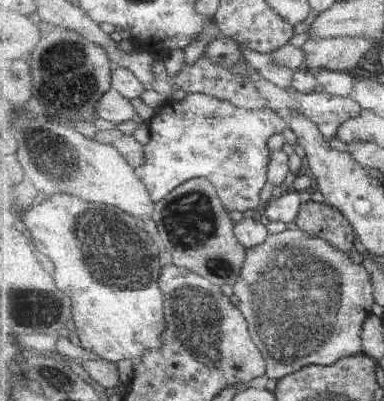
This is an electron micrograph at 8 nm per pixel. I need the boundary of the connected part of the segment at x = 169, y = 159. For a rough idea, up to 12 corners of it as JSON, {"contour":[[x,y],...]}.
{"contour":[[188,93],[148,121],[135,172],[155,202],[205,176],[229,212],[261,212],[289,128]]}

